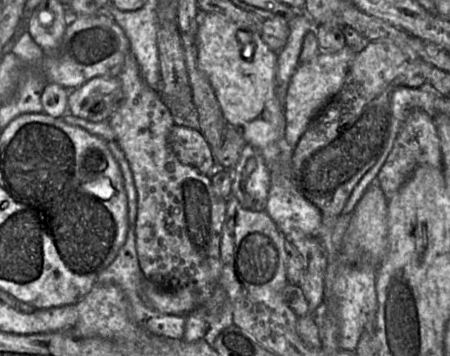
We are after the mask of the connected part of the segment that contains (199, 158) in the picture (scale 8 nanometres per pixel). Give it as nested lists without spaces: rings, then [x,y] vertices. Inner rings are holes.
[[[174,124],[167,140],[181,163],[193,167],[204,175],[211,175],[215,170],[210,146],[198,129]]]

